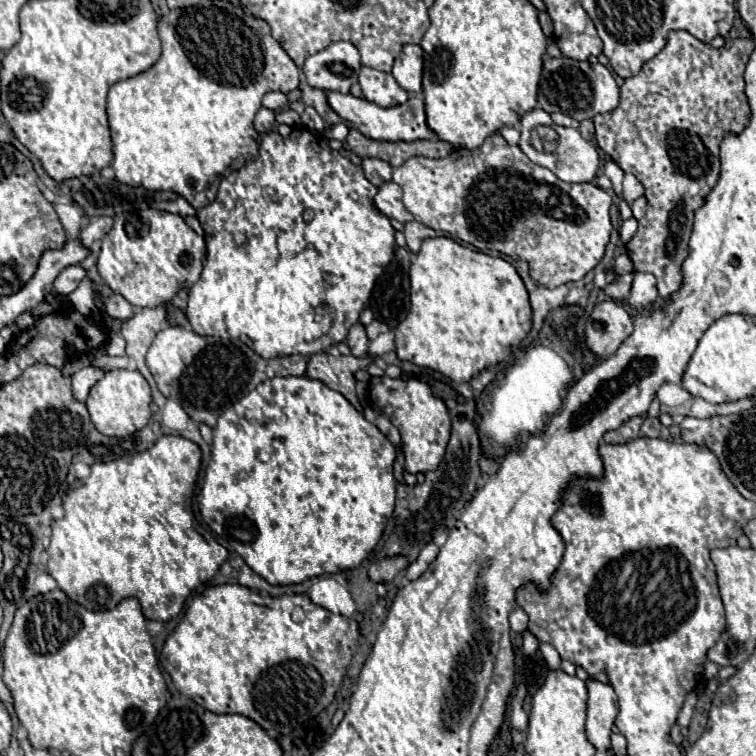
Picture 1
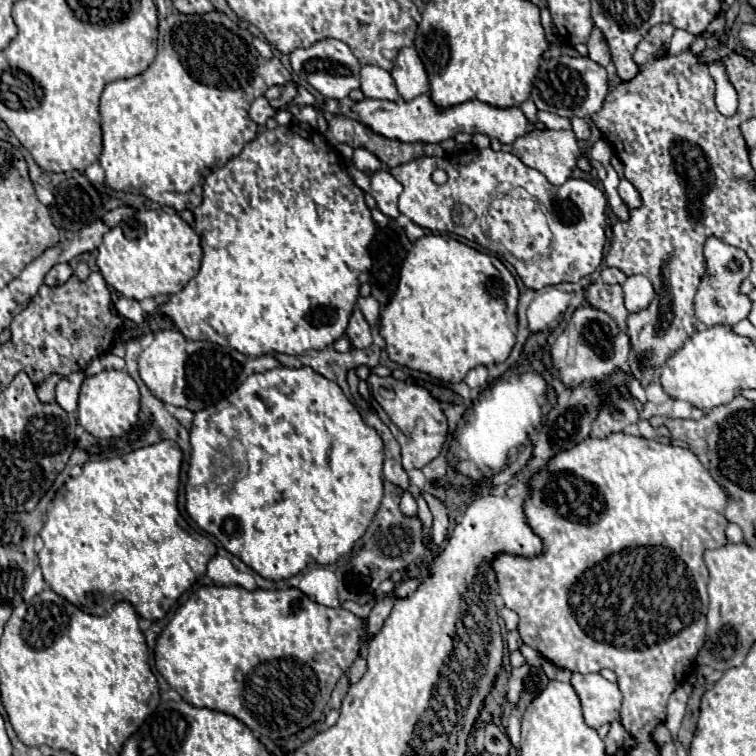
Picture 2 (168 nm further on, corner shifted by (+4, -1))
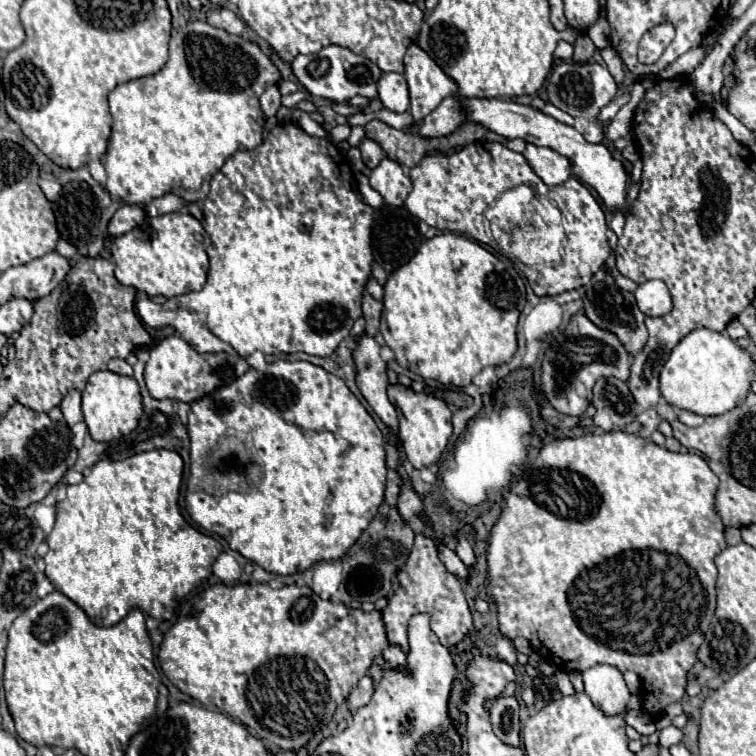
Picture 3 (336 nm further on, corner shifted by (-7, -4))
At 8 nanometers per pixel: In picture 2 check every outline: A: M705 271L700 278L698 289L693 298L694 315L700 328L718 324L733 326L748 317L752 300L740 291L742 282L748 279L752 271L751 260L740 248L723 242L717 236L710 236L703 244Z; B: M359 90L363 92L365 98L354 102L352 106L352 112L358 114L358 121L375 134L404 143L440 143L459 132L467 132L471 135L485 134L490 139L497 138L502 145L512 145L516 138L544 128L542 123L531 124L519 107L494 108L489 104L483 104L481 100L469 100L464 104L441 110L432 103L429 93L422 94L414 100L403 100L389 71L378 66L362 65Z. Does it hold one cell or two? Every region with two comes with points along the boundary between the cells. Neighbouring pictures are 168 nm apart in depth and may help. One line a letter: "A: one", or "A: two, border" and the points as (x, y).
A: one
B: two, border (365, 97), (389, 100), (400, 99)

